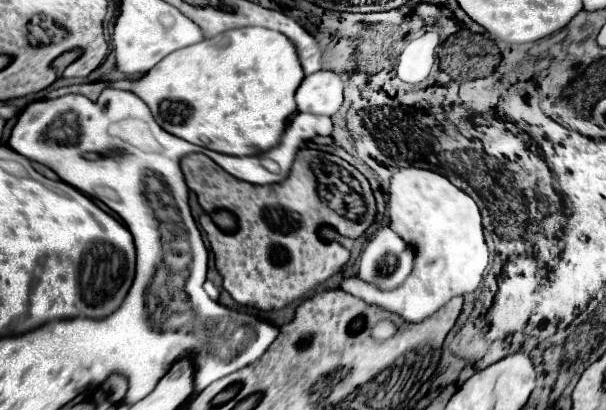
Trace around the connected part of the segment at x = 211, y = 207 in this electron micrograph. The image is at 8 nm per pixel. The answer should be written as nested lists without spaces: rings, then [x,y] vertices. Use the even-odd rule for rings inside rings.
[[[298,154],[286,180],[270,186],[244,182],[244,188],[236,188],[232,196],[228,196],[228,180],[236,178],[222,170],[216,172],[218,166],[208,156],[184,156],[180,166],[188,188],[196,192],[198,202],[204,208],[200,226],[206,230],[208,242],[212,246],[216,268],[222,276],[222,286],[238,304],[264,312],[280,310],[292,300],[302,298],[308,290],[314,290],[320,282],[336,274],[348,262],[350,250],[338,242],[322,238],[320,232],[322,228],[332,226],[346,238],[358,238],[360,224],[344,220],[344,216],[322,204],[316,190],[316,176],[304,156]],[[218,210],[230,212],[236,218],[236,226],[230,226],[230,230],[216,226],[212,214]]]

